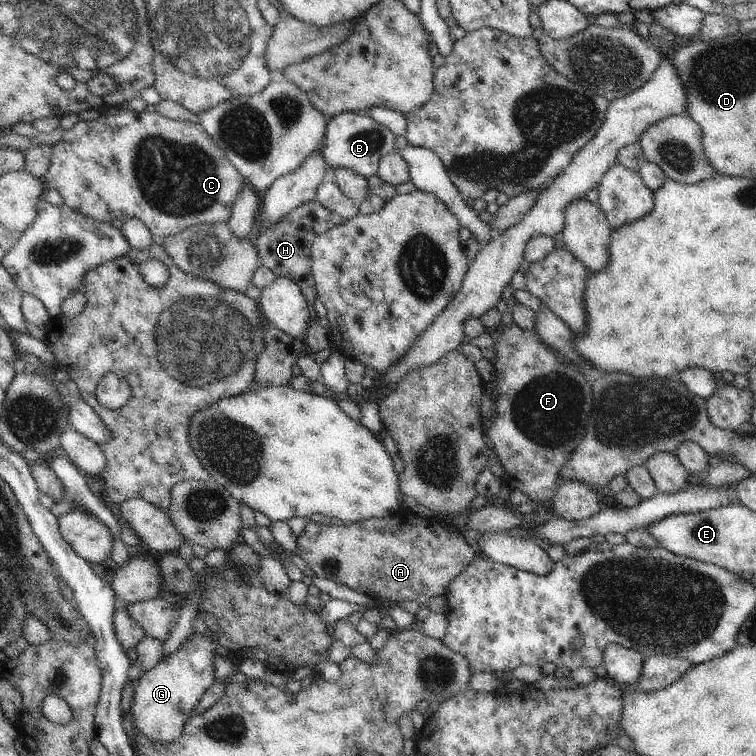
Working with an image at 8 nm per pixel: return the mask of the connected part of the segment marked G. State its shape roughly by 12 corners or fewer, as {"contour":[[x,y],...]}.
{"contour":[[196,630],[136,681],[132,722],[176,742],[214,684],[217,643]]}

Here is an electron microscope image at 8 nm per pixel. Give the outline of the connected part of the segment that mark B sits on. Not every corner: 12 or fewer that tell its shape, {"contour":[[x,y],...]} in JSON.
{"contour":[[368,114],[329,119],[326,168],[366,179],[396,150],[396,136]]}

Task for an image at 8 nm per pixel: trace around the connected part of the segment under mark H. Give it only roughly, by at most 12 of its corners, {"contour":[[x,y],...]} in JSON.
{"contour":[[316,200],[256,238],[259,265],[317,302],[312,242],[344,222]]}

